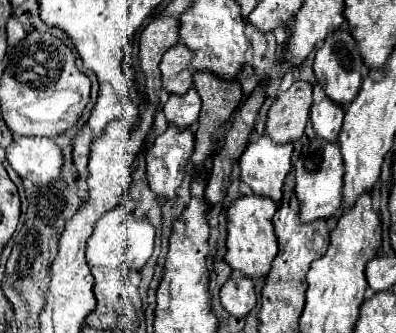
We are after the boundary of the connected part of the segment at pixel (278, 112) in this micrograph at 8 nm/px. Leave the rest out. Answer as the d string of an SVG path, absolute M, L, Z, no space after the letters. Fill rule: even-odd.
M305 80L293 82L293 86L283 92L269 108L265 126L267 136L279 144L299 140L309 120L311 104L311 84Z

